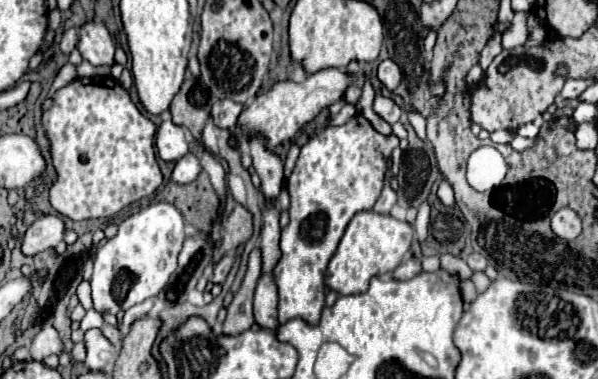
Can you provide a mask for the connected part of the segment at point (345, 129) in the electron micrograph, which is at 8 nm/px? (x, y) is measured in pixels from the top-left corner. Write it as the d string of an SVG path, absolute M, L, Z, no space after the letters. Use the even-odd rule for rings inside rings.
M355 114L355 116L353 116L347 124L343 124L343 126L327 126L327 128L323 128L317 136L313 136L313 138L301 148L301 154L299 154L299 158L297 158L295 170L293 170L293 174L289 176L289 196L291 196L289 218L291 218L291 222L289 222L289 226L283 228L283 232L281 232L281 260L279 260L279 264L275 266L275 284L277 284L277 290L279 290L279 324L289 322L291 318L303 318L307 324L317 324L317 322L319 322L321 308L325 306L325 284L323 284L325 268L327 268L327 264L329 264L329 260L331 260L331 256L333 256L333 252L335 252L335 248L337 248L337 244L339 244L339 240L341 240L341 236L343 236L343 232L345 232L349 220L351 220L357 212L361 212L361 210L371 210L371 208L375 206L377 198L381 196L381 188L383 188L383 182L385 182L385 174L387 174L387 170L389 170L389 158L391 158L393 148L397 148L397 146L399 146L399 138L397 138L395 134L385 136L385 134L377 132L377 130L371 126L371 122L369 122L363 114Z

